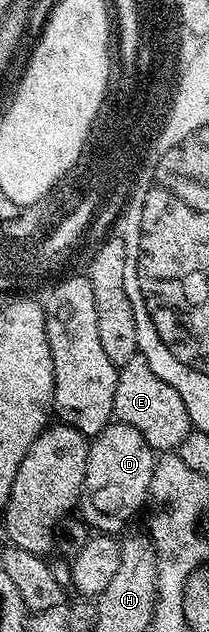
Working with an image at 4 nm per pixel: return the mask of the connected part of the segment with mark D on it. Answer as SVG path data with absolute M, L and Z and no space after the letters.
M114 421L90 441L90 454L86 464L86 478L77 508L82 509L81 520L91 530L102 535L118 535L127 528L130 516L148 501L156 450L128 423Z

